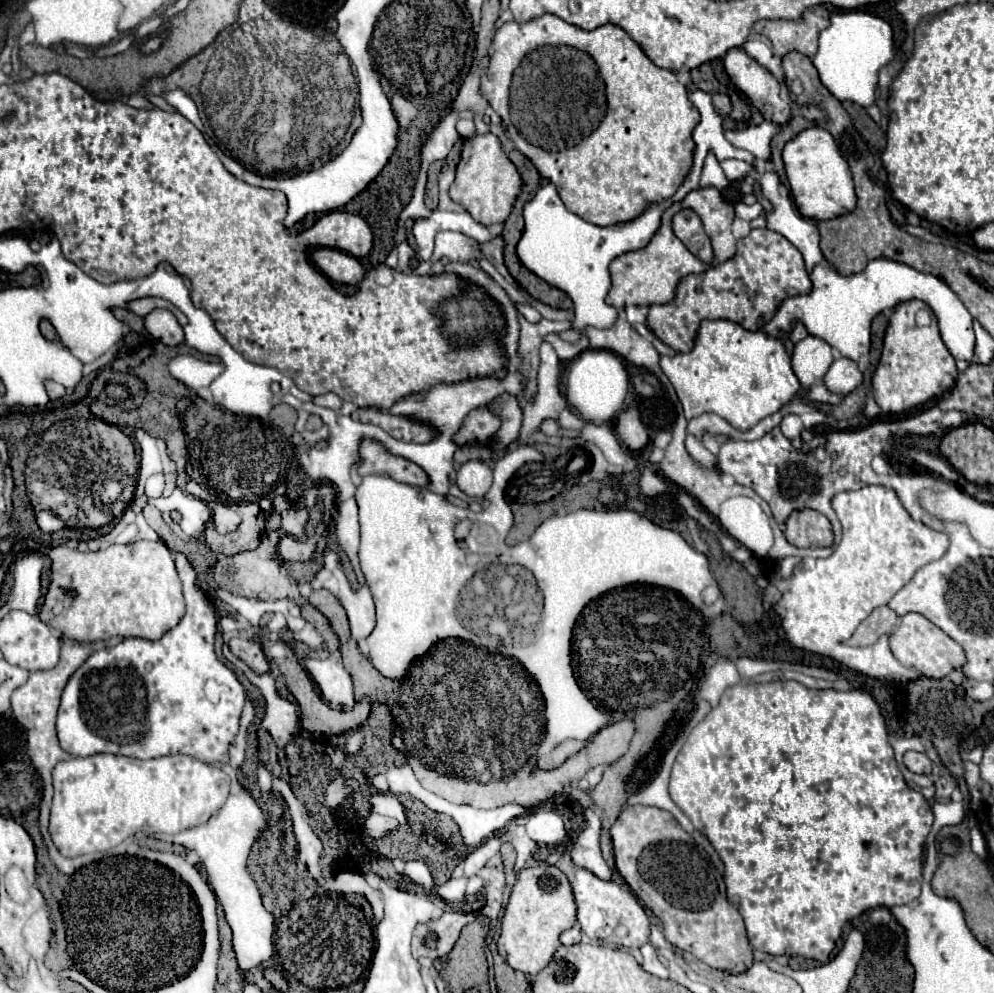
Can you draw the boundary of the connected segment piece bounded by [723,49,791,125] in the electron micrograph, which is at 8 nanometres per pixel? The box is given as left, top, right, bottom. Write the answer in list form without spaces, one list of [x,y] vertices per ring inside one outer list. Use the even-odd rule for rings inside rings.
[[[729,49],[723,63],[731,81],[749,95],[751,105],[757,107],[765,119],[777,125],[789,121],[791,105],[779,99],[779,83],[767,69],[741,49]]]

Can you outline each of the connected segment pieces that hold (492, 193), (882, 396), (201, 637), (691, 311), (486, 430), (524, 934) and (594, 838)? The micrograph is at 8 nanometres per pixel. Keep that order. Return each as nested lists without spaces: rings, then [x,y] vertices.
[[[485,133],[465,139],[461,161],[457,163],[457,175],[449,191],[455,203],[463,205],[469,211],[469,215],[483,225],[505,223],[519,195],[519,189],[521,189],[521,177],[515,165],[509,161],[509,157],[503,153],[497,135]]]
[[[911,299],[895,307],[889,317],[889,325],[883,339],[881,361],[873,373],[873,397],[883,413],[901,413],[915,405],[929,401],[931,397],[943,395],[949,391],[957,379],[957,367],[953,355],[947,351],[939,329],[937,319],[933,317],[929,325],[919,327],[915,323],[917,311],[925,309],[923,301]]]
[[[175,553],[177,571],[183,583],[187,613],[179,625],[159,641],[123,639],[115,647],[105,647],[87,657],[87,661],[69,677],[59,717],[57,733],[61,747],[73,757],[89,757],[95,753],[113,753],[135,759],[153,759],[161,755],[191,755],[205,763],[227,763],[227,749],[237,733],[239,717],[245,705],[245,689],[235,673],[219,661],[213,649],[217,615],[213,603],[195,585],[197,573],[187,557]]]
[[[751,229],[747,237],[737,241],[735,257],[699,275],[685,275],[671,303],[651,305],[647,327],[671,349],[687,353],[693,347],[695,331],[703,319],[729,319],[749,331],[757,331],[771,321],[783,299],[809,291],[811,281],[797,249],[775,231]]]
[[[481,407],[481,409],[475,409],[467,415],[461,431],[455,435],[455,441],[459,445],[465,445],[465,443],[479,443],[479,445],[487,445],[493,437],[493,433],[499,429],[501,421],[495,413],[491,413],[489,409]]]
[[[553,865],[523,869],[513,885],[497,941],[499,955],[525,975],[537,977],[553,959],[561,941],[559,935],[575,925],[575,901],[567,877]]]
[[[593,807],[585,809],[585,829],[577,835],[571,847],[571,859],[575,861],[577,867],[589,869],[601,879],[609,879],[609,867],[605,865],[599,851],[599,831],[601,831],[599,813]]]

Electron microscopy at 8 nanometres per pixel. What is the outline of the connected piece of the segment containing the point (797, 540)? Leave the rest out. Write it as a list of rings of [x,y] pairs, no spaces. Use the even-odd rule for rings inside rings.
[[[797,509],[785,523],[785,537],[795,547],[829,547],[833,543],[831,523],[813,509]]]

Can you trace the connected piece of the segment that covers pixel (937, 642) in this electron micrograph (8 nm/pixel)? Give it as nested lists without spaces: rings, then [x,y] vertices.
[[[919,613],[903,615],[901,625],[891,633],[889,641],[891,641],[891,651],[897,657],[897,661],[909,669],[919,671],[925,677],[945,677],[953,669],[961,669],[965,665],[963,647]]]

